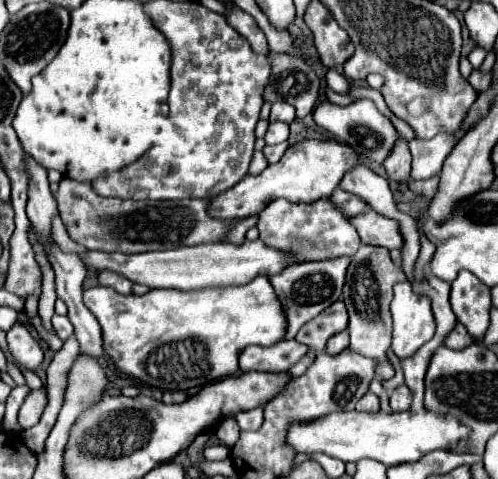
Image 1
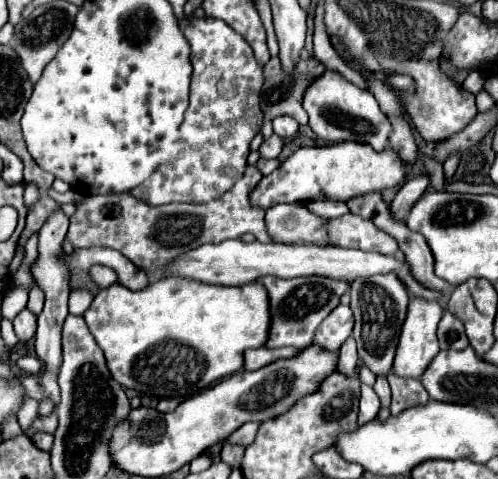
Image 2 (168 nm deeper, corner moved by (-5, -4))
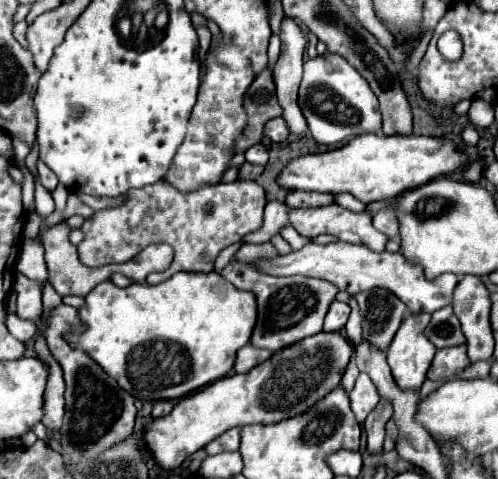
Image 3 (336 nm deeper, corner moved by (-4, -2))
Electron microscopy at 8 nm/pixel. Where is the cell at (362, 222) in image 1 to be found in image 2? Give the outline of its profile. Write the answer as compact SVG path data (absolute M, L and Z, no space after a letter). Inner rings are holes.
M345 214L341 218L329 220L327 230L329 230L331 244L335 246L359 248L359 250L379 252L389 256L393 256L399 250L397 240L393 236L375 228L371 220L363 220L361 216L355 214Z

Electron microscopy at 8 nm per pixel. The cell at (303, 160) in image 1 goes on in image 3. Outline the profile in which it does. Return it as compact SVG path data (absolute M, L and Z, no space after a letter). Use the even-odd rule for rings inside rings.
M362 134L352 138L346 146L324 152L324 154L310 154L296 158L288 162L288 166L282 170L278 176L278 184L288 188L288 190L314 190L314 192L328 192L328 194L338 194L338 192L348 192L356 196L360 202L368 204L374 200L390 200L400 196L406 190L418 188L438 176L448 176L452 172L462 170L468 164L468 156L456 148L456 144L450 138L434 138L434 136L386 136L386 134Z

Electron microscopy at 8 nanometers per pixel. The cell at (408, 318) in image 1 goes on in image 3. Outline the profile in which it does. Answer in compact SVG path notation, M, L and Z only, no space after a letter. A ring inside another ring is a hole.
M430 314L408 316L386 350L392 376L402 390L420 390L436 354L436 348L424 336L426 322L430 322Z

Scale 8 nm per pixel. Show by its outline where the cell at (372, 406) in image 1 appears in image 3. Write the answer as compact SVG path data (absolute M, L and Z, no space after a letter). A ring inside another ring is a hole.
M360 372L354 390L350 392L350 406L352 412L356 416L356 420L362 424L366 420L366 416L374 410L374 406L378 404L380 394L374 386L374 382L370 380L370 376L366 376L364 372Z

